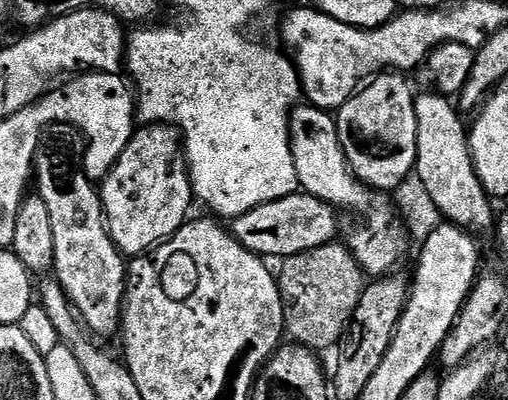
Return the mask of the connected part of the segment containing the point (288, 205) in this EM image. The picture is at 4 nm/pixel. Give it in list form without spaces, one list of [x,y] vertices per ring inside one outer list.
[[[296,192],[281,200],[261,204],[230,223],[229,229],[249,252],[258,254],[264,259],[282,260],[313,248],[334,243],[335,233],[339,230],[339,218],[334,206],[322,202],[312,194]]]

